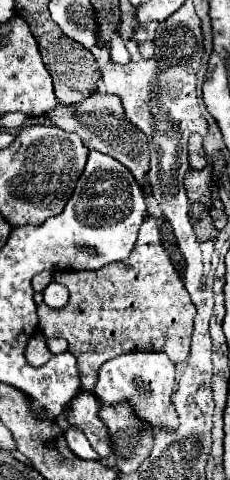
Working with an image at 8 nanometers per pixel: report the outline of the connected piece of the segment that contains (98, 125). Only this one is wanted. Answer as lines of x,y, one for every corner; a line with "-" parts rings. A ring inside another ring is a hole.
95,93
79,105
57,105
55,111
49,113
49,119
63,131
77,133
83,139
87,149
95,149
113,159
119,159
123,165
127,165
127,169
143,185
145,173
149,169
147,137
123,117
123,107
119,105
119,97
109,95
109,93

